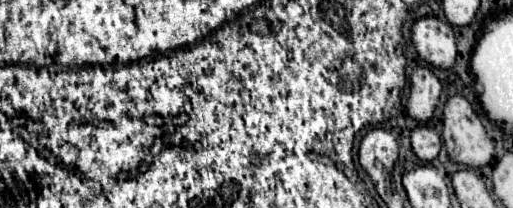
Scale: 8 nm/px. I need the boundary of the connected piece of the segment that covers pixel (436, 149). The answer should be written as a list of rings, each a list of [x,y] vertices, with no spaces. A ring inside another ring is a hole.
[[[416,127],[410,135],[410,141],[420,161],[434,161],[440,153],[440,137],[430,127]]]

